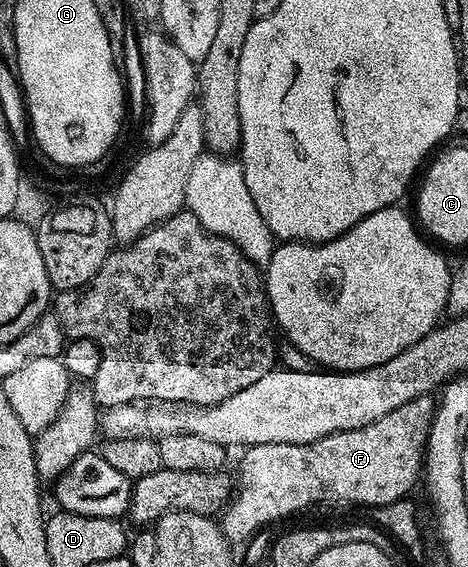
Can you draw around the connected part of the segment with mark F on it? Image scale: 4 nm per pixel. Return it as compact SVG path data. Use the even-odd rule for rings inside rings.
M425 396L410 400L402 408L394 408L366 428L356 428L314 440L310 444L258 444L247 447L240 458L240 471L234 474L234 493L219 519L220 529L229 543L244 542L259 526L296 514L315 502L353 502L356 506L371 508L385 506L399 498L408 498L411 490L421 481L424 456L428 441L428 429L432 427L432 415L436 402Z

